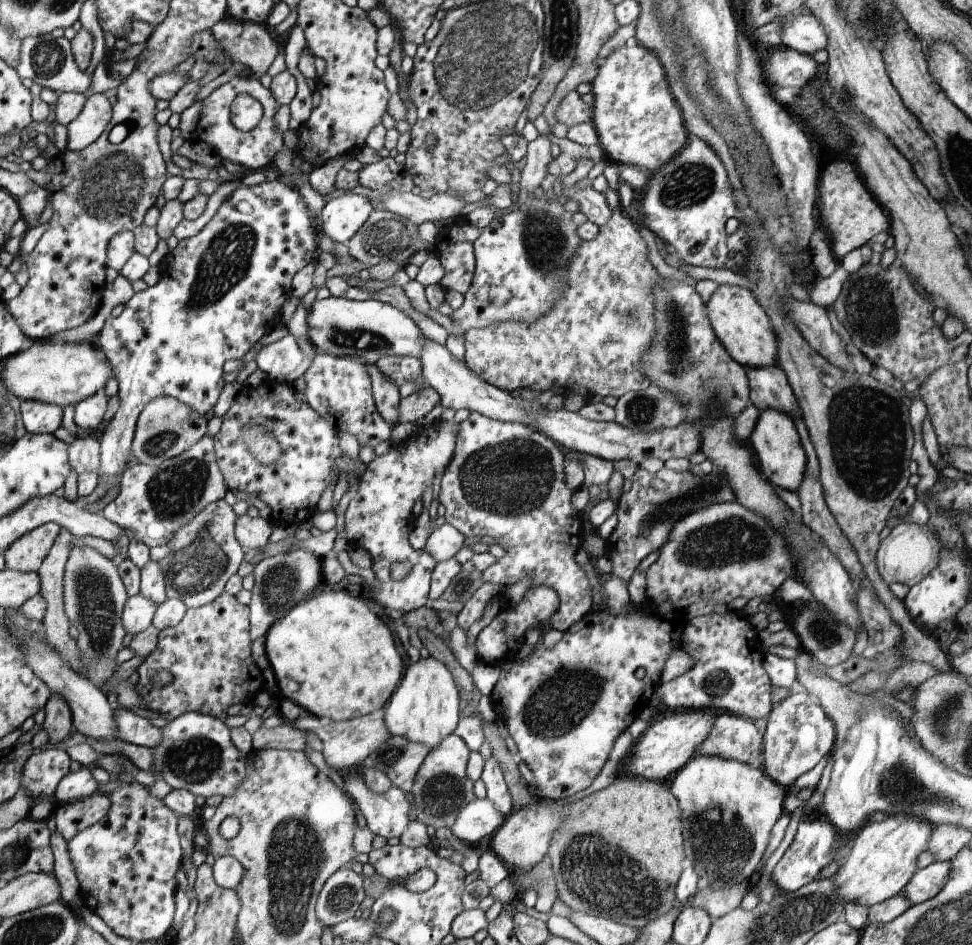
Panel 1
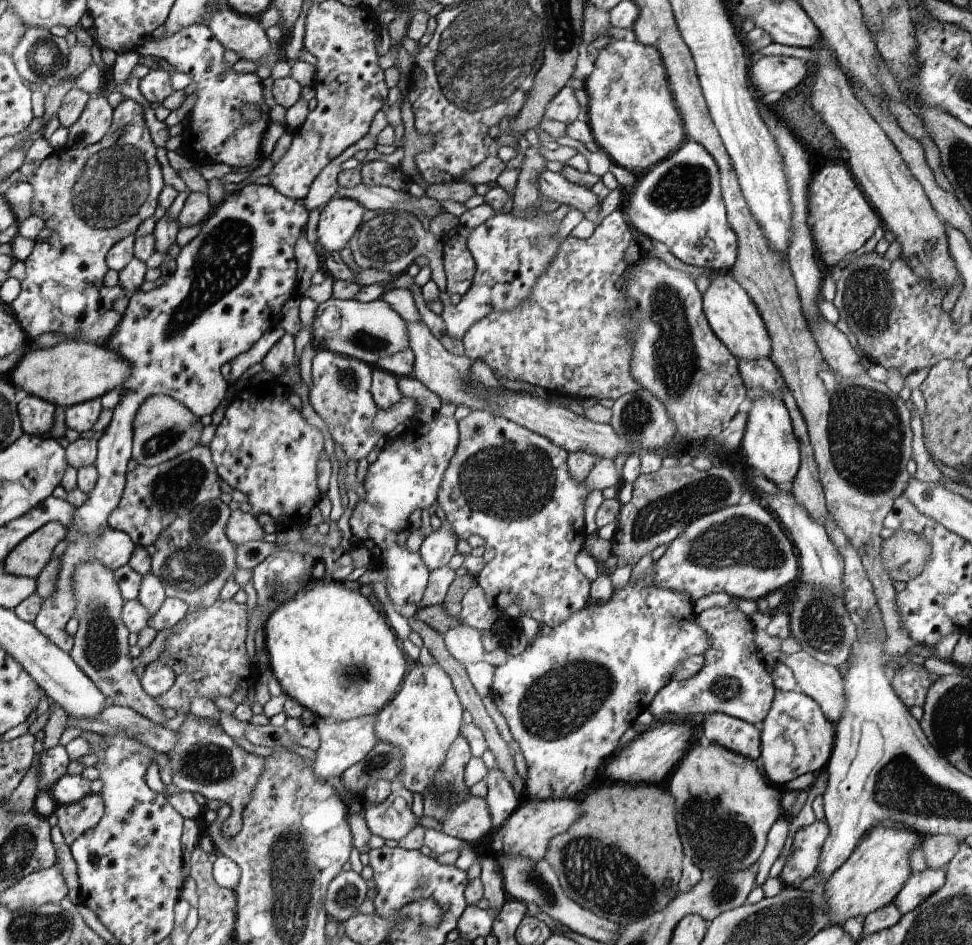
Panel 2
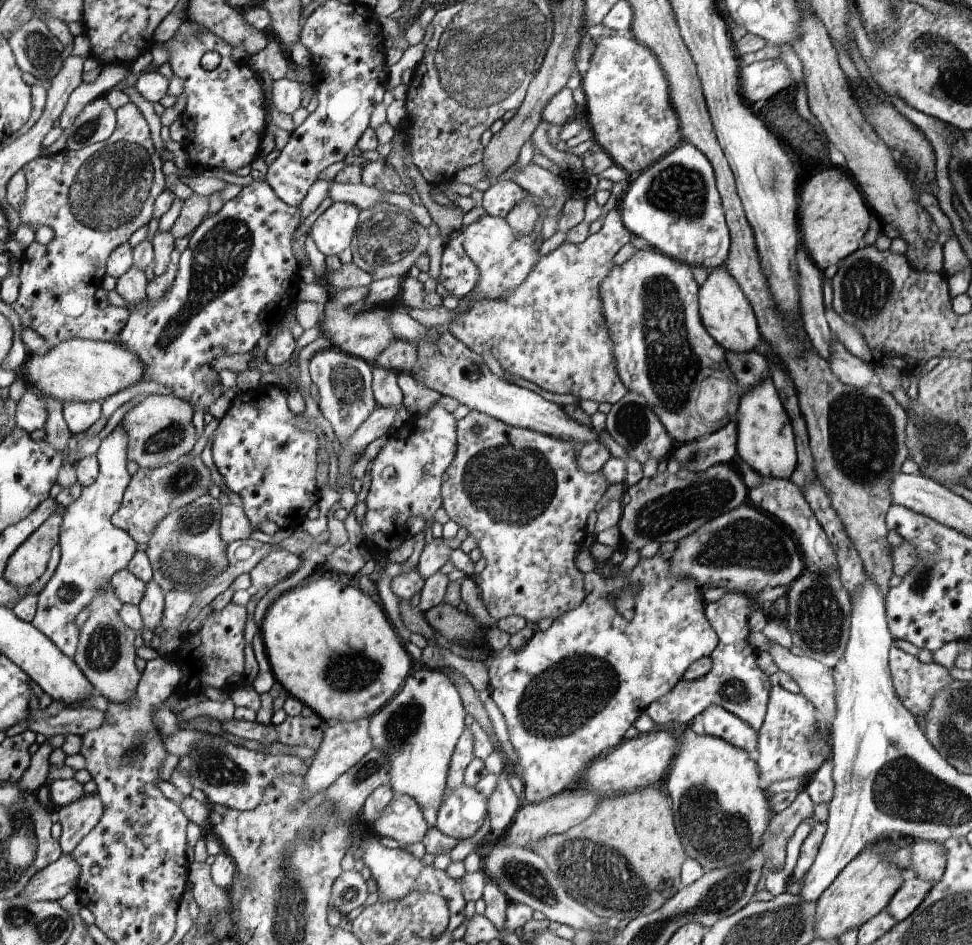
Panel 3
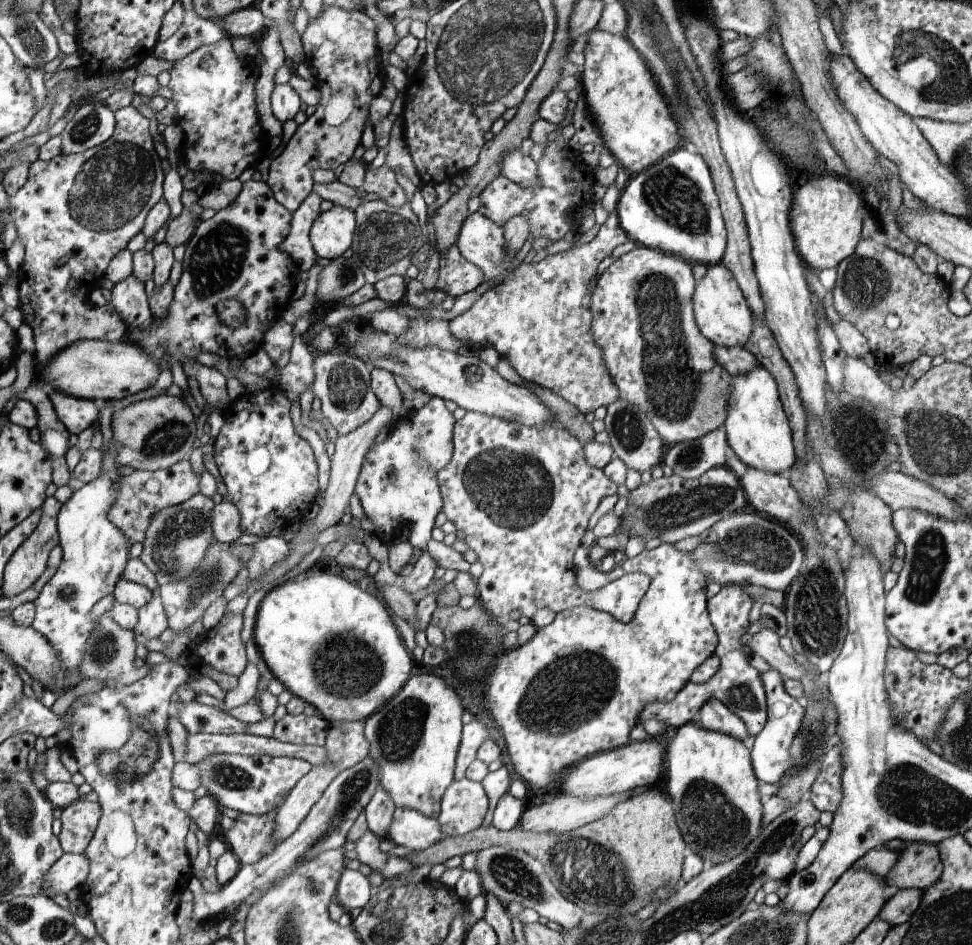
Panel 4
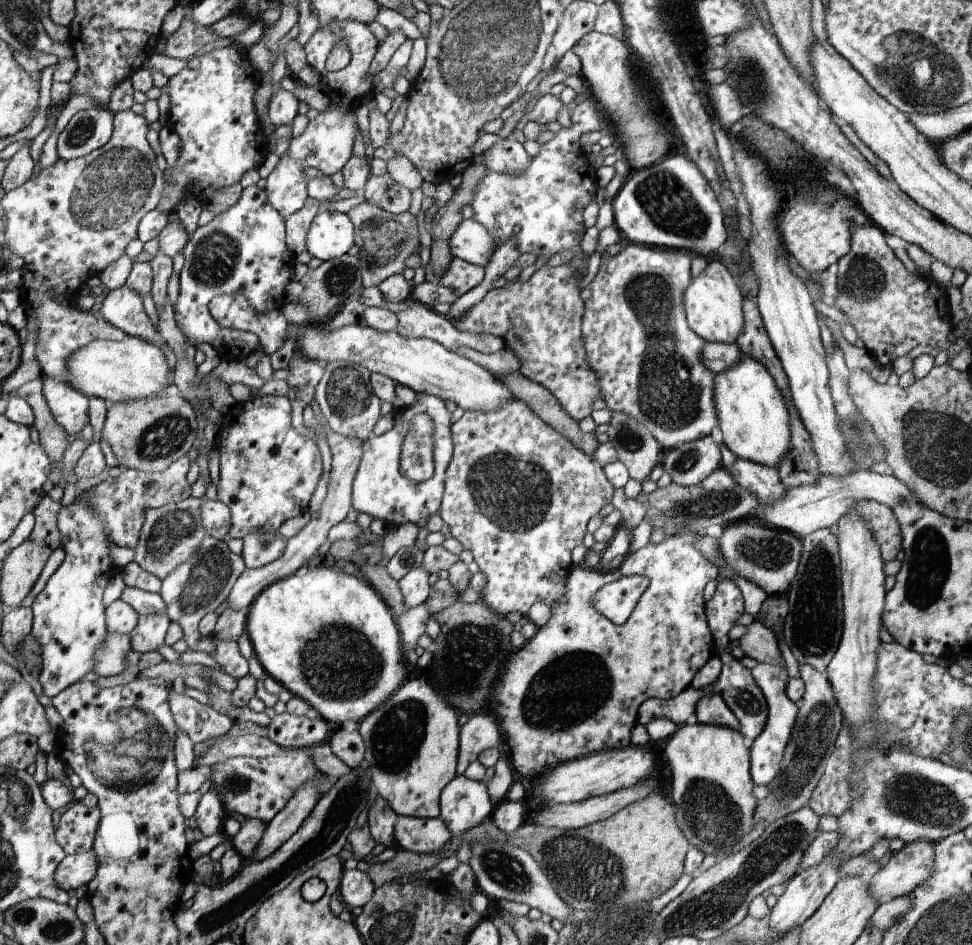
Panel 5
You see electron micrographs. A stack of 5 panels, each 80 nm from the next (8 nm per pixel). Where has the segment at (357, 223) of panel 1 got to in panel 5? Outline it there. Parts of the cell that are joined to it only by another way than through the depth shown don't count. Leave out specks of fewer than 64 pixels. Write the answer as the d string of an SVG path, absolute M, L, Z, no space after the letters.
M322 212L312 220L306 248L310 256L323 262L344 257L355 245L354 231L354 223L347 214Z

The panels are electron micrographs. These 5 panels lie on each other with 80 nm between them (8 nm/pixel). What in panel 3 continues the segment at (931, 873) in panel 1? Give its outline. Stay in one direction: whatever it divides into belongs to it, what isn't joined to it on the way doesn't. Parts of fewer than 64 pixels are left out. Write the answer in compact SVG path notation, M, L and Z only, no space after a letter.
M909 878L896 890L890 903L886 906L888 916L892 916L897 923L904 922L911 916L924 901L928 892L935 886L930 880L920 880L920 878Z

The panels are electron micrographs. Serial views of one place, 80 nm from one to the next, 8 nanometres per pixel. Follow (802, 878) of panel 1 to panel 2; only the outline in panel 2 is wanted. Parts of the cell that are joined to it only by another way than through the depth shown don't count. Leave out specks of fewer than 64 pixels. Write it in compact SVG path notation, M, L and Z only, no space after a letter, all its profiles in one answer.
M816 820L813 824L801 827L796 832L791 846L794 854L779 875L784 886L798 887L803 880L814 876L828 835L829 826L825 820Z

